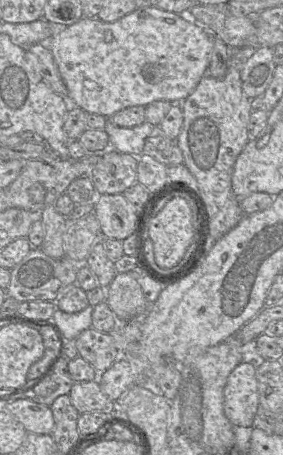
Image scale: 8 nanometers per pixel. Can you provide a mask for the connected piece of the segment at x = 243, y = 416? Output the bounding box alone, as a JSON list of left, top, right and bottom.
[224,361,260,426]

